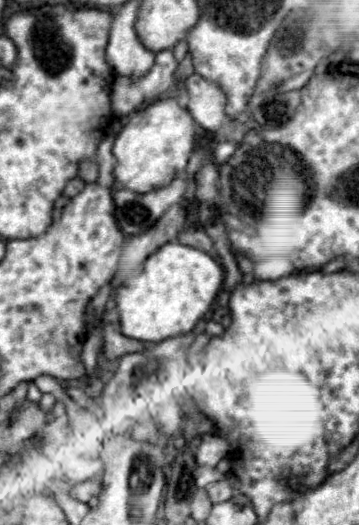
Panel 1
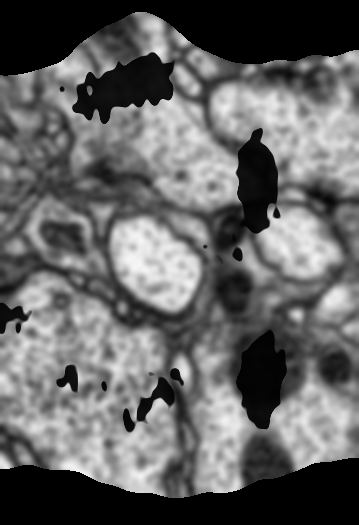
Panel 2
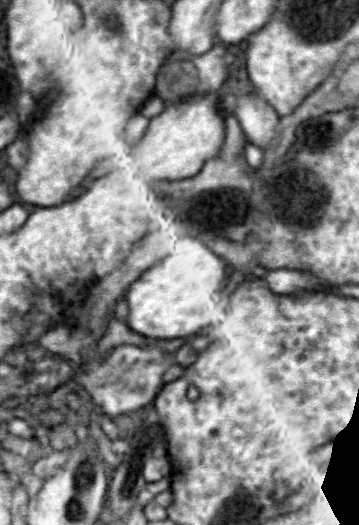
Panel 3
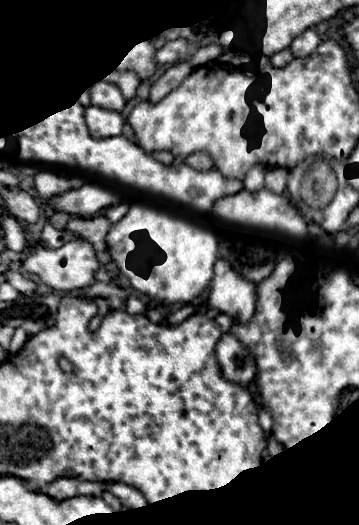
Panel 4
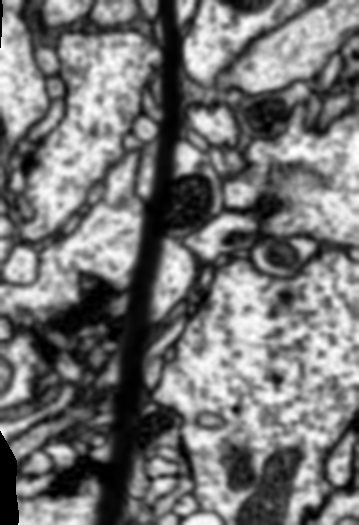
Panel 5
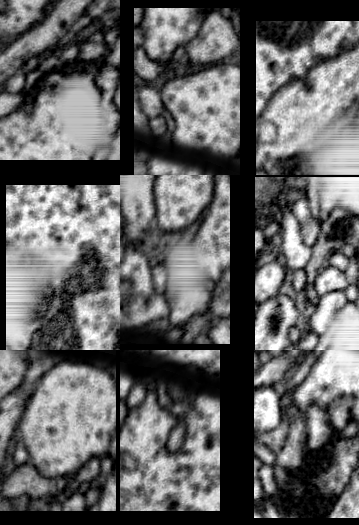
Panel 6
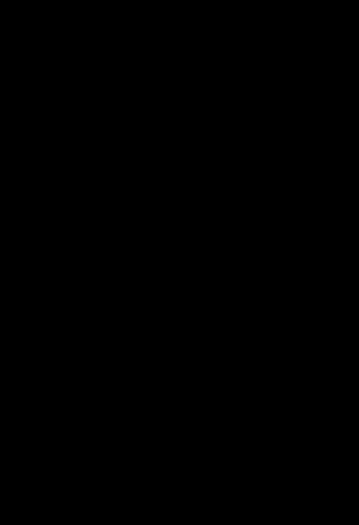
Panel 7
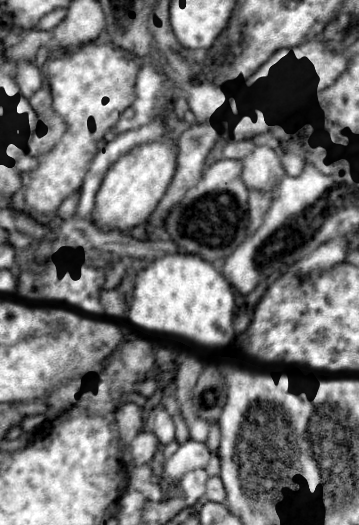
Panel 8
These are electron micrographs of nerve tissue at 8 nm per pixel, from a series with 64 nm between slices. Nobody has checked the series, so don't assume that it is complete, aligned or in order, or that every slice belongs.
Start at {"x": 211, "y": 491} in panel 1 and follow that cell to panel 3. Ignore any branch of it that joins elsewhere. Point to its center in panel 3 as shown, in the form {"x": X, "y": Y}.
{"x": 153, "y": 512}

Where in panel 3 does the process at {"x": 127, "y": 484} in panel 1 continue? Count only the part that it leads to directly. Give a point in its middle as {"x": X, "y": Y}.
{"x": 82, "y": 479}

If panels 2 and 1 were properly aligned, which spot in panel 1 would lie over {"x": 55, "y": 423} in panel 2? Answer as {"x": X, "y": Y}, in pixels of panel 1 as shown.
{"x": 348, "y": 383}

